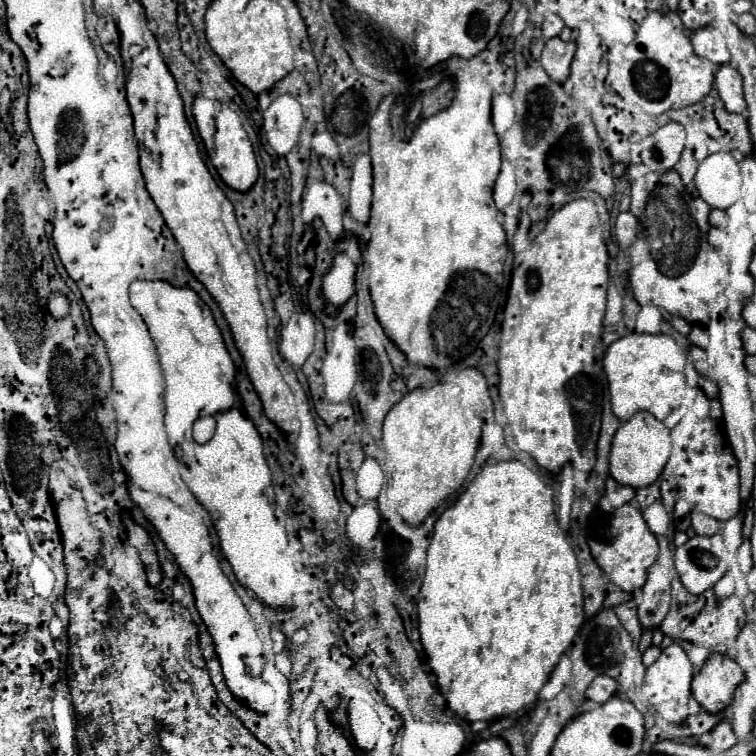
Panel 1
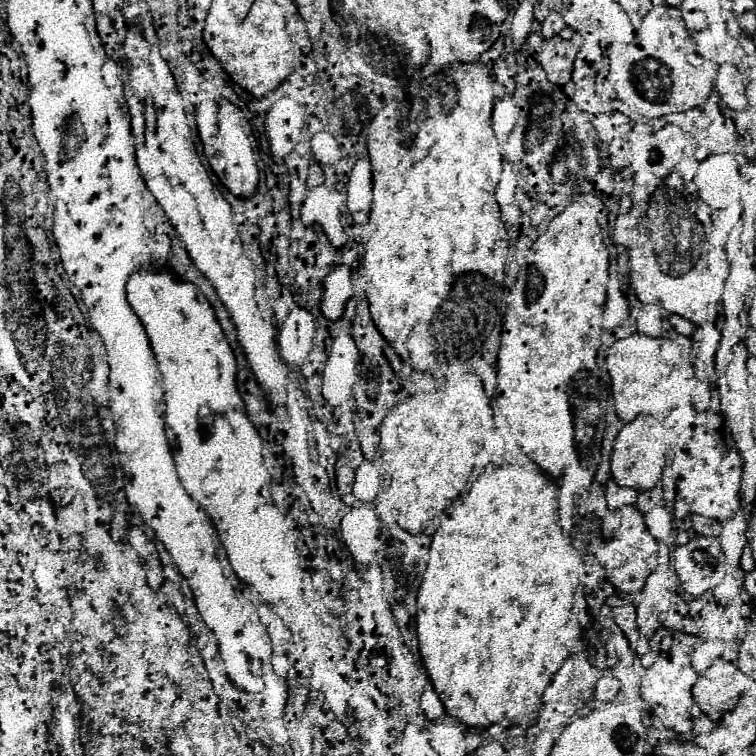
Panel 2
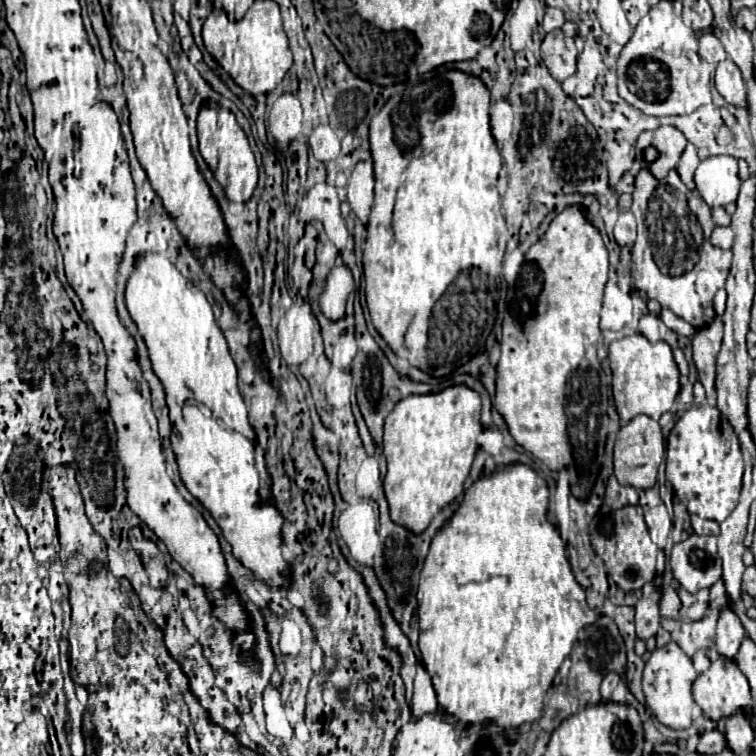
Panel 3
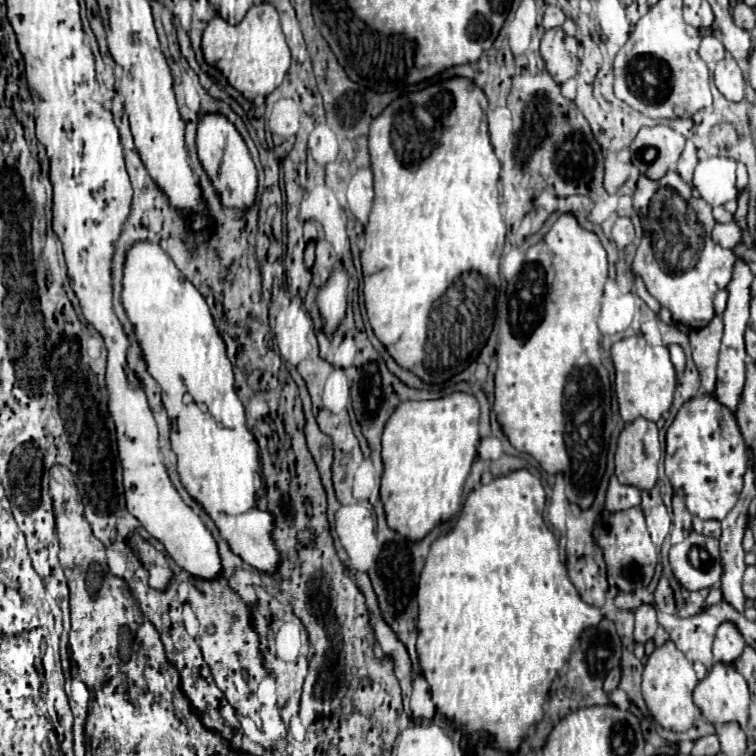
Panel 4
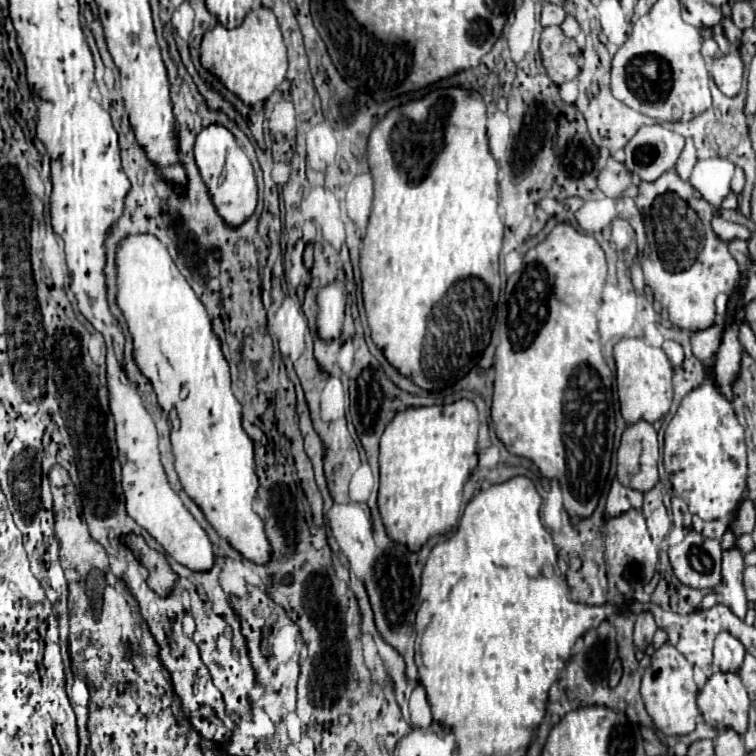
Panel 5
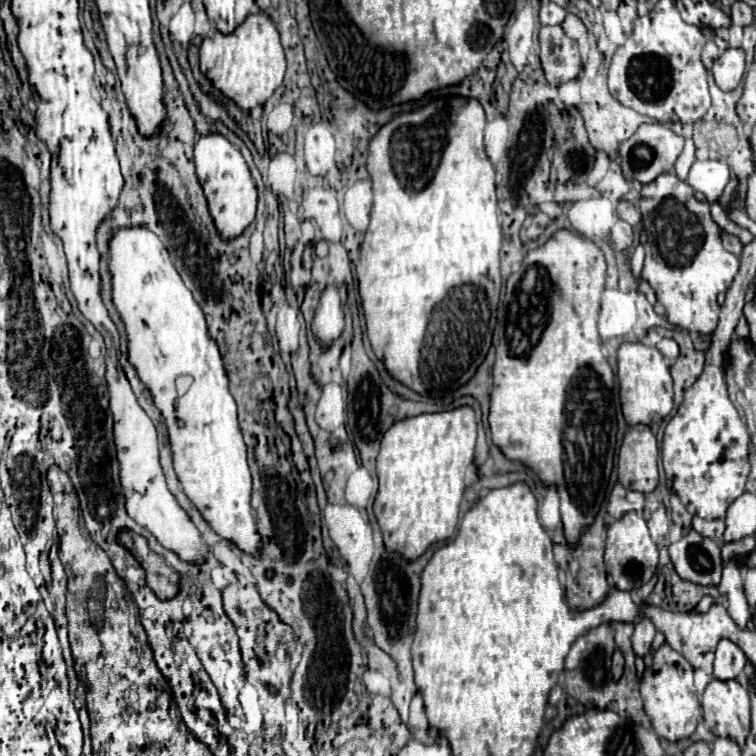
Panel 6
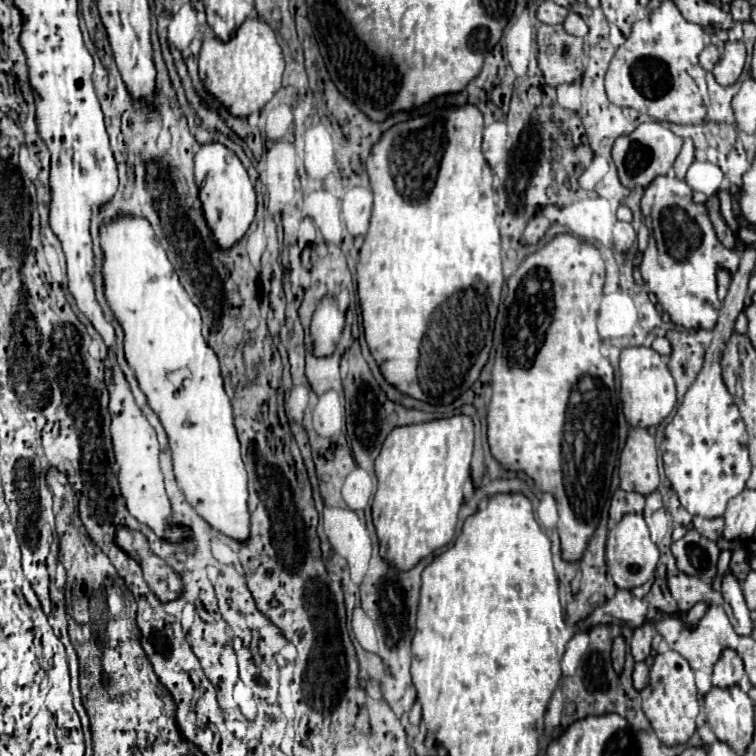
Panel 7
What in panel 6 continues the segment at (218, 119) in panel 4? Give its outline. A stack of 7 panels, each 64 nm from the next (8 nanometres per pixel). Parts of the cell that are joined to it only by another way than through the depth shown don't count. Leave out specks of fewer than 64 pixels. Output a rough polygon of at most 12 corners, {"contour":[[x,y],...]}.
{"contour":[[222,134],[194,146],[196,174],[224,240],[256,214],[256,184]]}

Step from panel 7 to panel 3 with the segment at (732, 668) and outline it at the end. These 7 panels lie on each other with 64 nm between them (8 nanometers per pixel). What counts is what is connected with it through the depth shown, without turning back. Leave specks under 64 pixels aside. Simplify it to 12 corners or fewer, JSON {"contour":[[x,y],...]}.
{"contour":[[724,608],[718,616],[714,648],[732,660],[746,632],[738,616]]}

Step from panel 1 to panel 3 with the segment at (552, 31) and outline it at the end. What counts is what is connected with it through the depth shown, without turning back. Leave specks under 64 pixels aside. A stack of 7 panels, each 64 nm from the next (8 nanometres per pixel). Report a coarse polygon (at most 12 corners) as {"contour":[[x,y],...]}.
{"contour":[[546,8],[544,34],[562,28],[564,16],[558,8]]}

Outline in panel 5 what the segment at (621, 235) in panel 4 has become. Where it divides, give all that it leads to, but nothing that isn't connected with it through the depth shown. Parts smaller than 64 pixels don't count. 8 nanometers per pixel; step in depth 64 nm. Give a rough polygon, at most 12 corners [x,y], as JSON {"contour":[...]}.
{"contour":[[626,220],[612,222],[612,242],[624,250],[634,240]]}

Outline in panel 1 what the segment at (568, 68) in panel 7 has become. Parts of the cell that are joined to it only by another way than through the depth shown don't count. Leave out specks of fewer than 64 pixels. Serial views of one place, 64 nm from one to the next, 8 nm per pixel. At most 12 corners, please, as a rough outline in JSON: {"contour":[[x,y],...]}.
{"contour":[[574,40],[546,42],[540,62],[558,82],[568,78]]}

